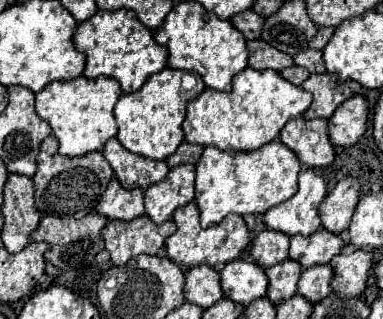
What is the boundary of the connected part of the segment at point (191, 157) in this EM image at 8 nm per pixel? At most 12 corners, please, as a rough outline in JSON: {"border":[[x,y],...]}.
{"border":[[182,142],[172,156],[168,156],[170,168],[184,164],[196,164],[204,146]]}

